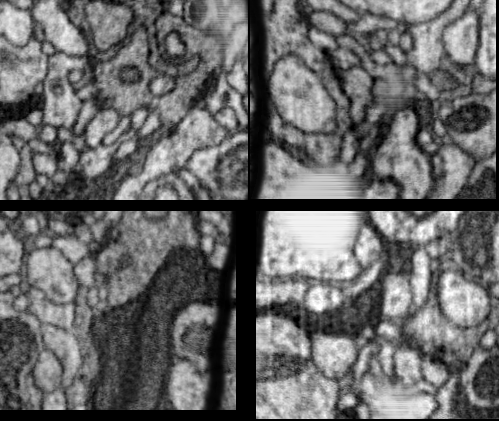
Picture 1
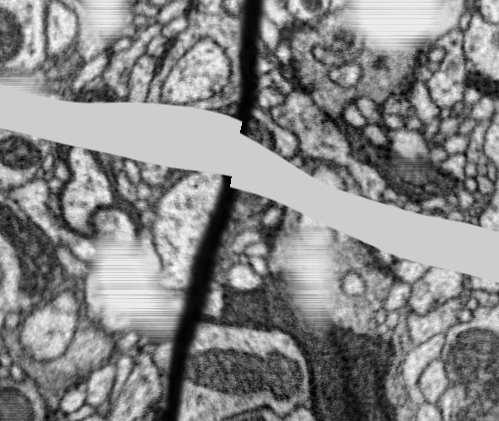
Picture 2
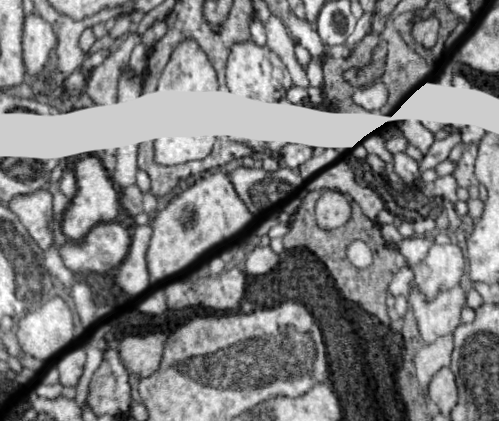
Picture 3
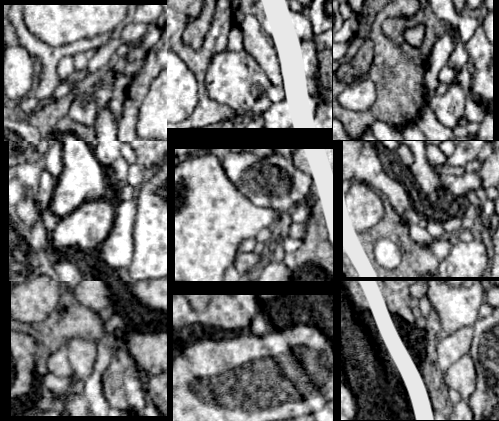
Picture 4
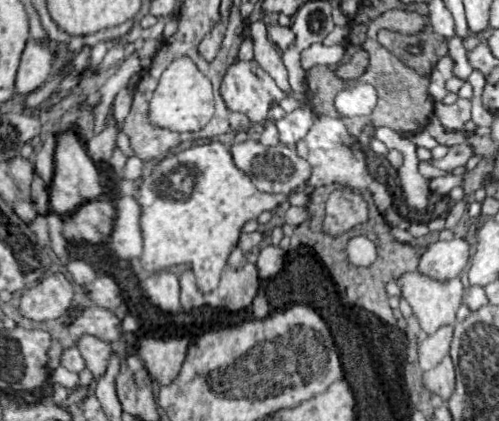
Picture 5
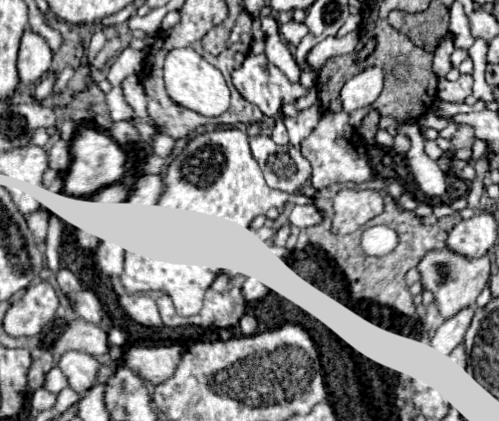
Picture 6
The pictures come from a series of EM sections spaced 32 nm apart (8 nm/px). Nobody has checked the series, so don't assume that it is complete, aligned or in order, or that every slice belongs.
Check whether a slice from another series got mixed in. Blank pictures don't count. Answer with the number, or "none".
none

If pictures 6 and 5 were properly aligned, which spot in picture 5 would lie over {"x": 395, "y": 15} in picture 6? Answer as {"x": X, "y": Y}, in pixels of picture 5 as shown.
{"x": 386, "y": 36}

